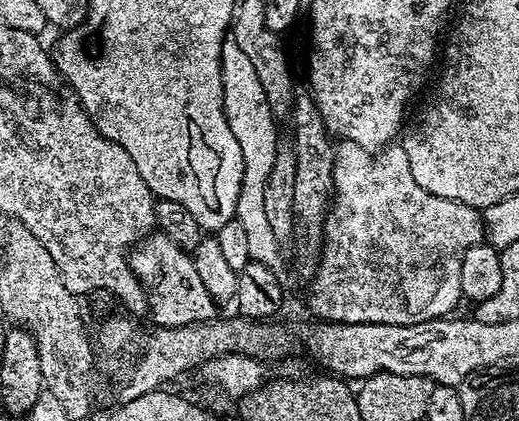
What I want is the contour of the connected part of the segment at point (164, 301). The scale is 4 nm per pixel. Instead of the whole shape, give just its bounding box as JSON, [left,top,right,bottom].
[130,234,220,328]

